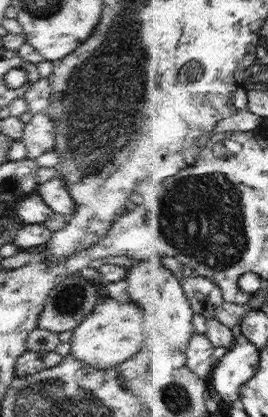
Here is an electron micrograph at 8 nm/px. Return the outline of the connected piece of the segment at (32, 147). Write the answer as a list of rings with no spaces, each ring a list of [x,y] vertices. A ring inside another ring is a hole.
[[[44,113],[34,114],[30,122],[24,124],[21,140],[26,145],[27,157],[30,159],[34,160],[42,153],[51,151],[56,144],[52,120]]]

